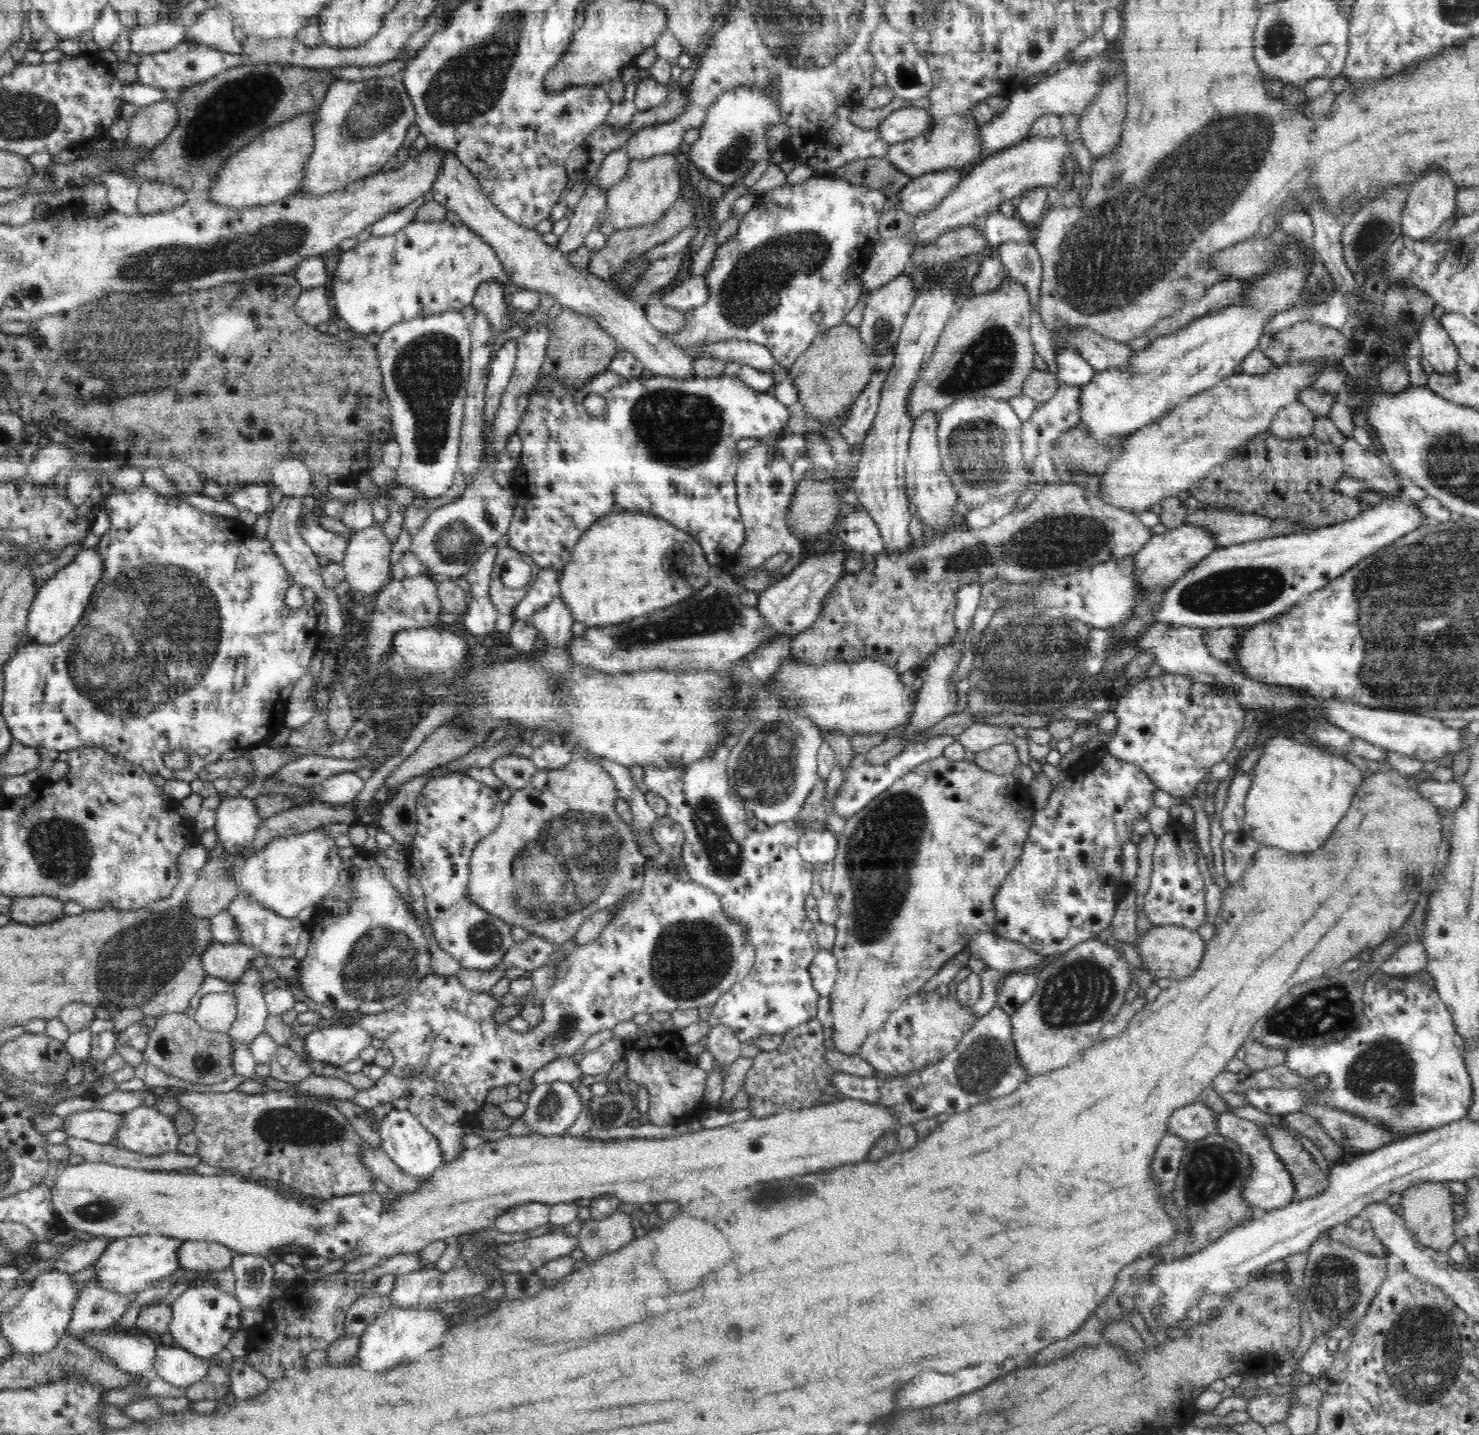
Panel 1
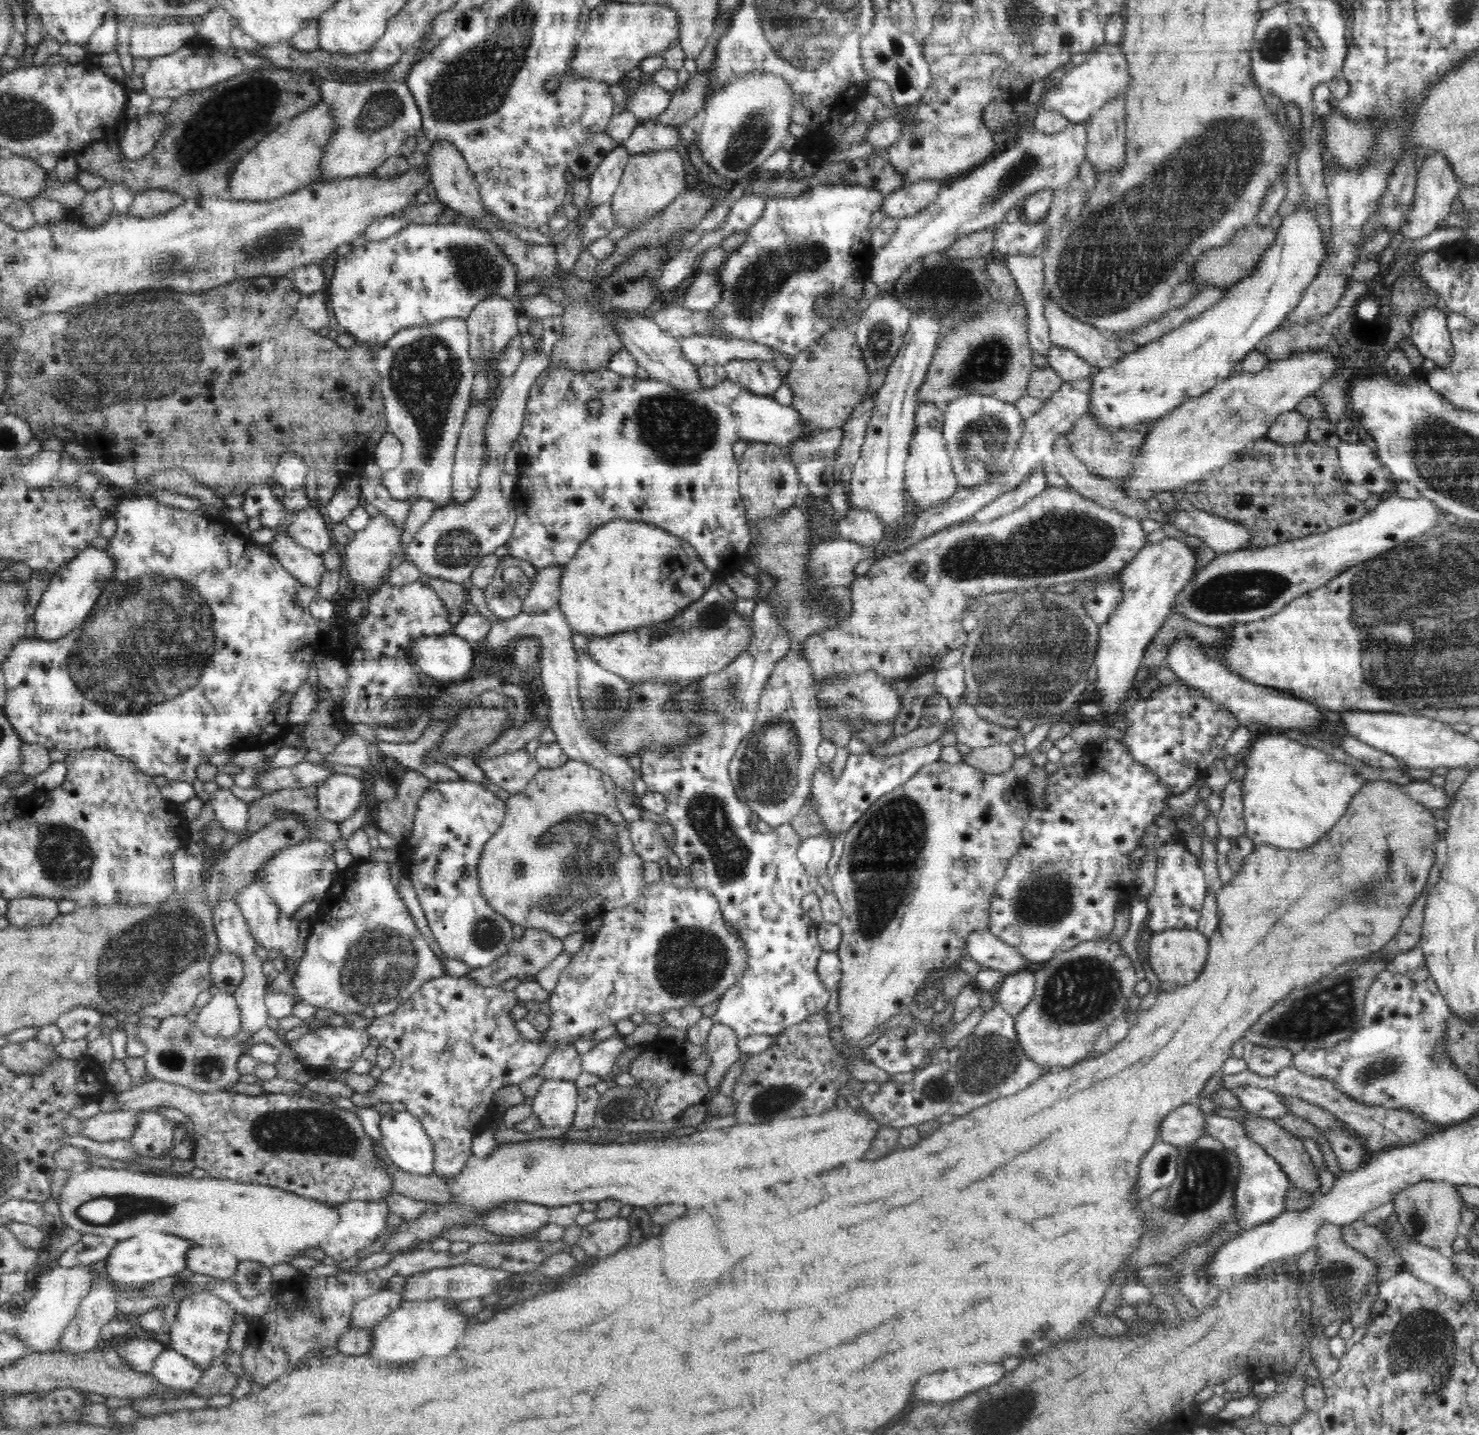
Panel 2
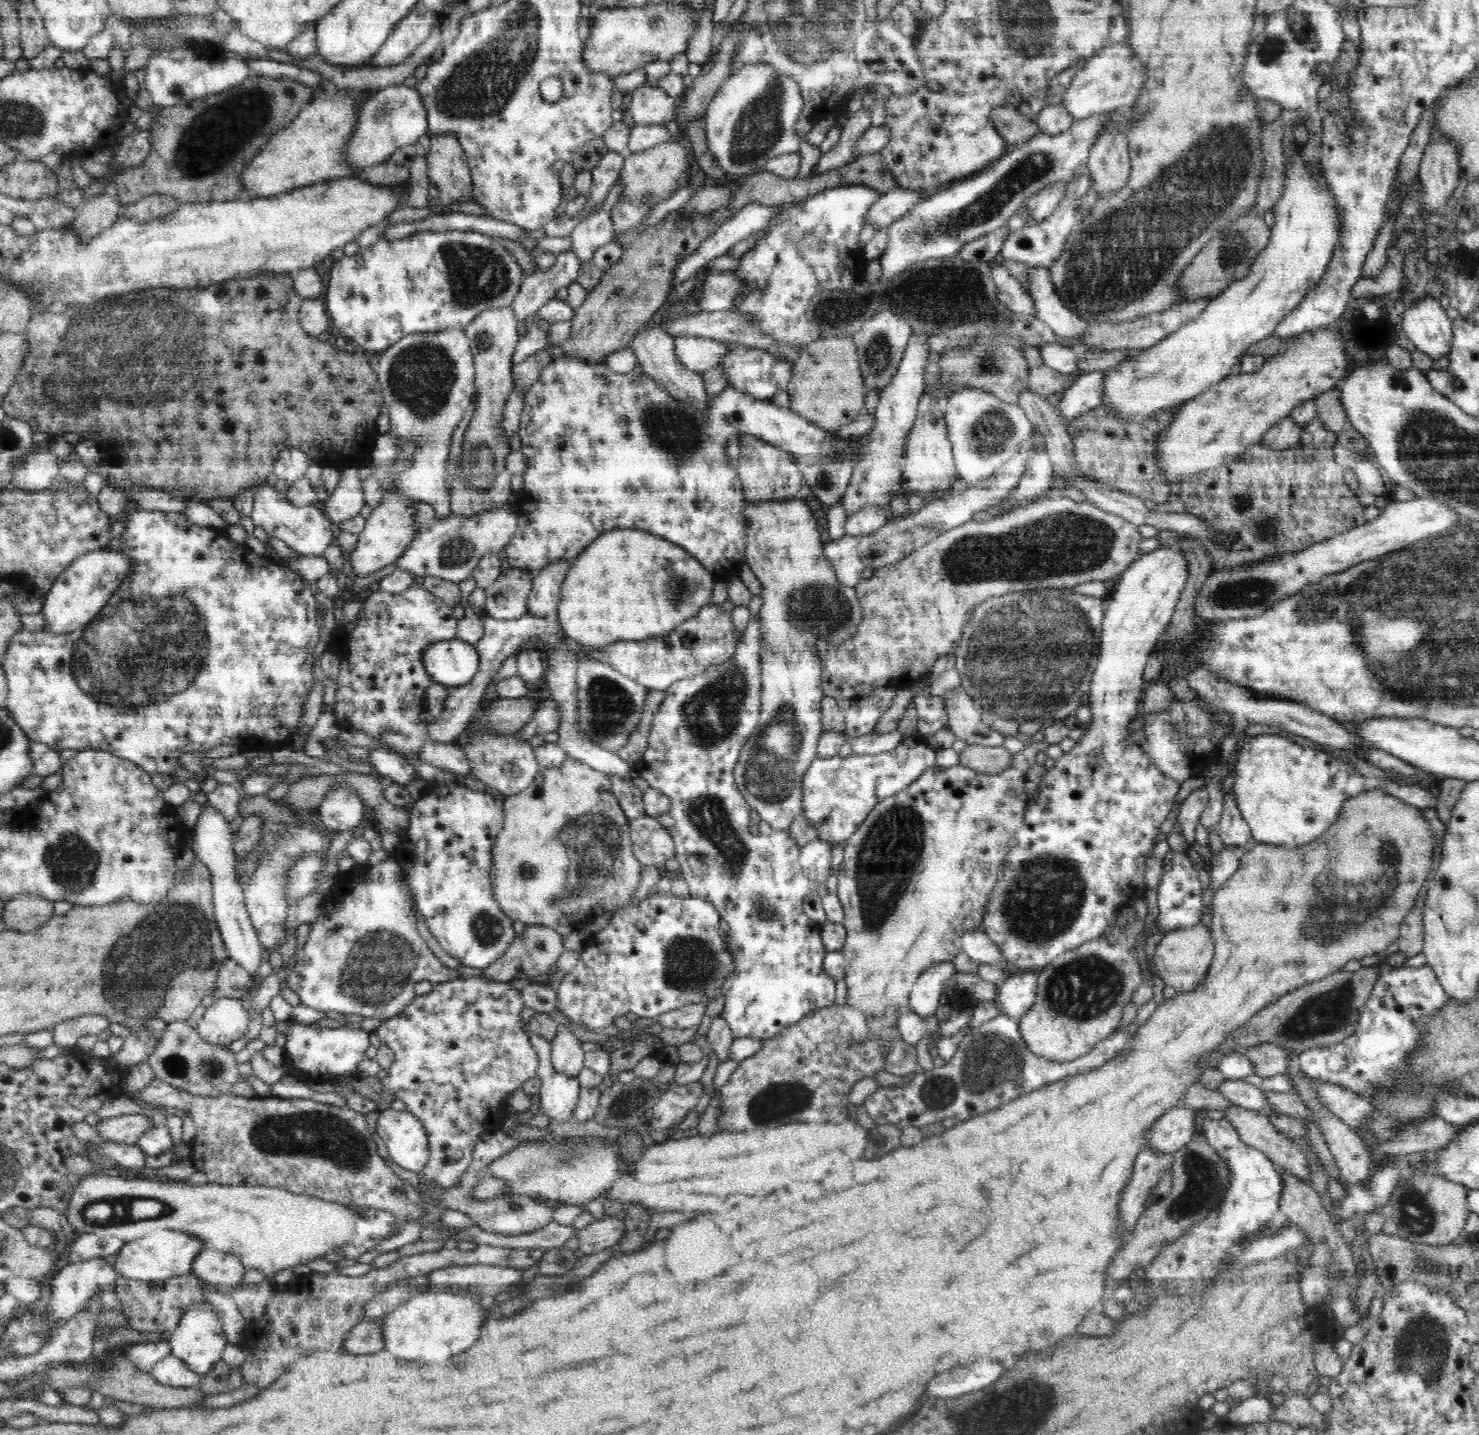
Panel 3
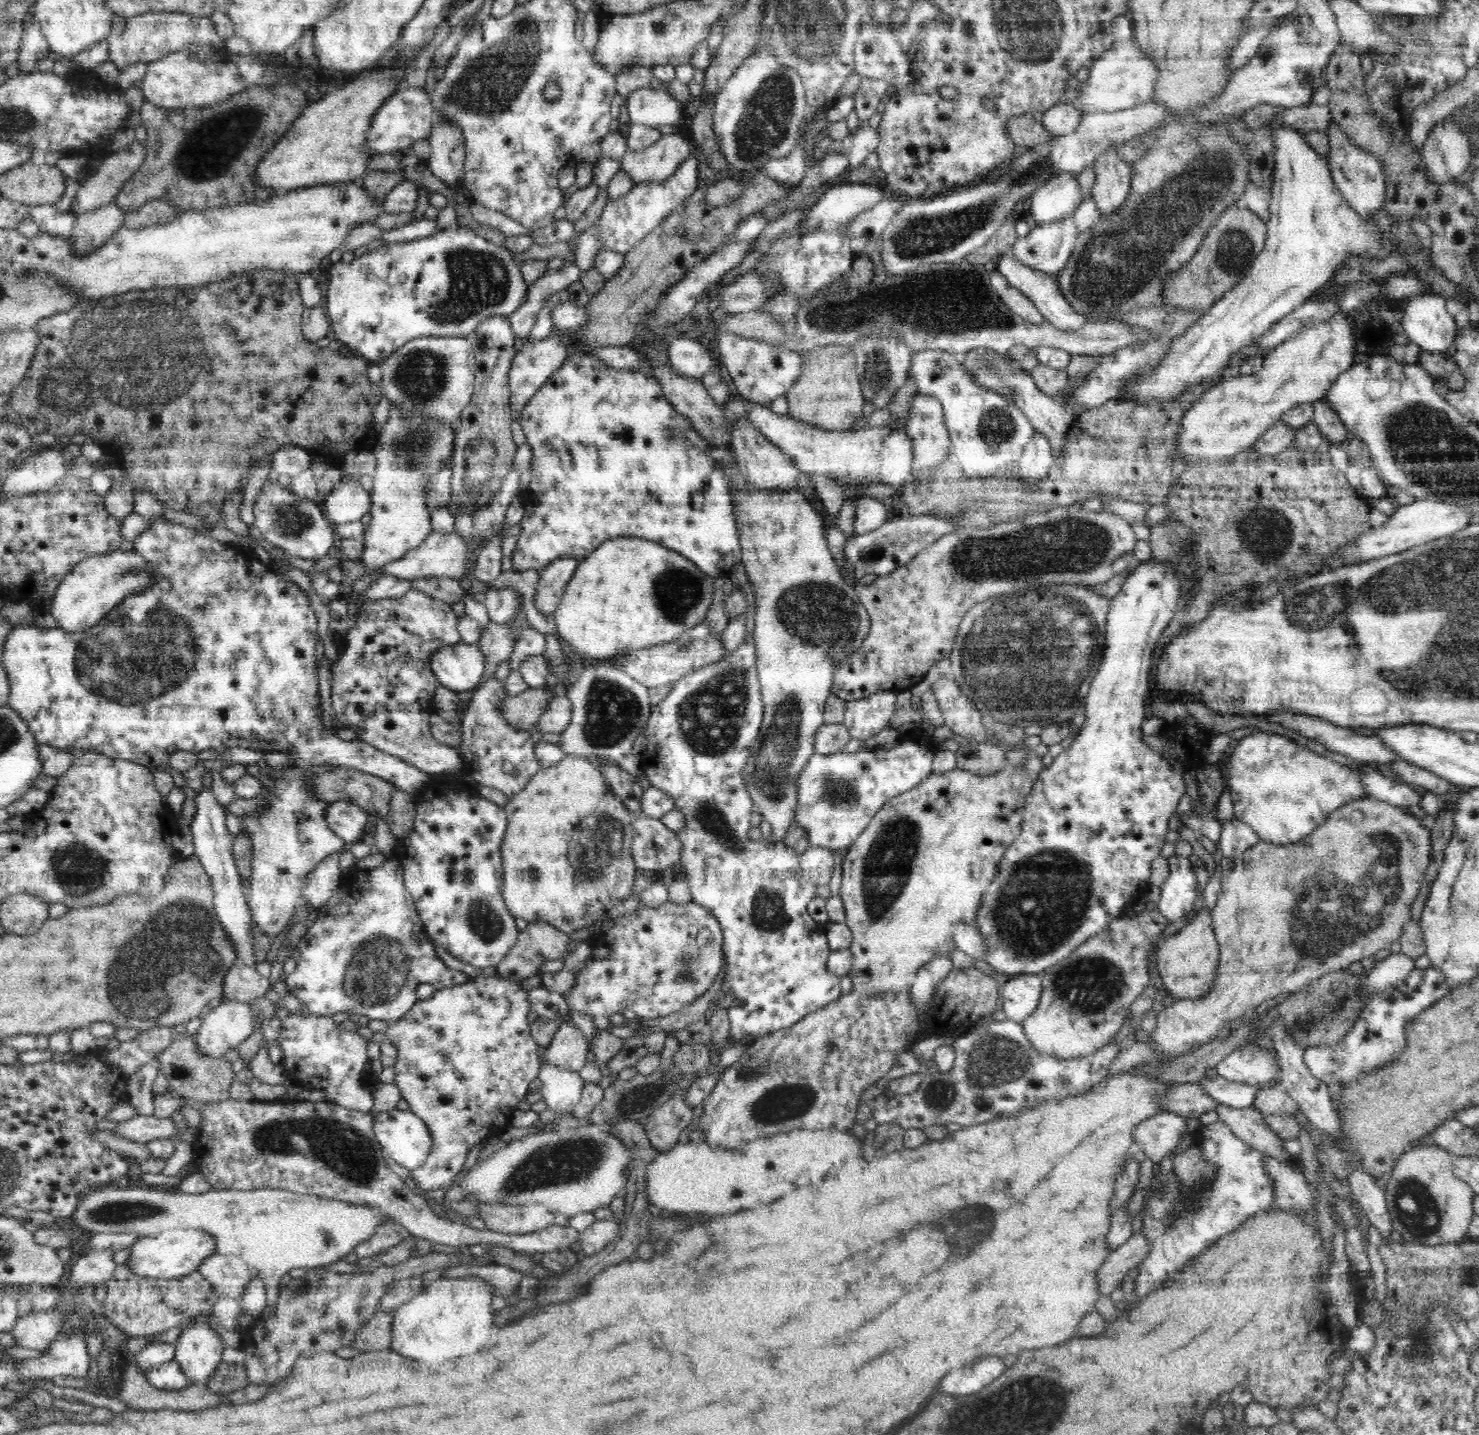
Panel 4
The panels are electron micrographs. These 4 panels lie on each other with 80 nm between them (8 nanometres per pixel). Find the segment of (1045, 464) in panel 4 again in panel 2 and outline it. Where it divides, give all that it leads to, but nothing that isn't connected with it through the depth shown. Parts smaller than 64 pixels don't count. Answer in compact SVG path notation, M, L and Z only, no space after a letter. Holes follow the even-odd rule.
M1036 470L1028 476L1028 480L1020 483L1013 490L998 496L994 502L990 502L988 506L984 506L982 510L978 510L977 514L972 516L974 522L992 522L996 518L1009 514L1018 508L1021 508L1032 498L1036 498L1038 494L1046 488L1046 480L1044 480L1044 472Z

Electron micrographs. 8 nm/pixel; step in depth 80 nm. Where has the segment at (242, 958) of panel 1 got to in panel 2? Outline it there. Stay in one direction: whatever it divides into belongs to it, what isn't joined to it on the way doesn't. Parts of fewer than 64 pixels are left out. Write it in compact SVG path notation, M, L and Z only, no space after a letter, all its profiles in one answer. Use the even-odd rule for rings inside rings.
M232 952L216 954L210 962L210 977L218 991L234 994L240 982L244 980L244 962Z

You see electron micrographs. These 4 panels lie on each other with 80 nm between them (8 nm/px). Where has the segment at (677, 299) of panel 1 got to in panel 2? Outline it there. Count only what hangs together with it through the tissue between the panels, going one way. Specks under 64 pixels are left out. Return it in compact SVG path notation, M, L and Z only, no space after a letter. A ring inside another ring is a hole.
M696 273L676 304L688 310L710 311L720 302L722 289L717 274Z

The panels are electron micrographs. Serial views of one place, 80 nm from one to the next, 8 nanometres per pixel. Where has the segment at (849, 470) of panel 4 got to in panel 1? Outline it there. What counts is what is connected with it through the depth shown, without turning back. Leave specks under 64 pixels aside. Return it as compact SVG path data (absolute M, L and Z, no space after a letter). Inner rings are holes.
M606 370L592 377L584 386L571 388L569 384L563 384L559 380L547 380L542 378L536 384L536 388L530 392L527 402L524 404L521 422L517 428L523 448L519 458L516 472L513 473L510 484L508 485L511 493L515 496L516 508L514 516L509 526L508 546L518 549L520 553L528 555L539 566L540 569L551 569L561 572L564 565L570 560L572 549L579 540L583 532L591 527L599 518L608 514L618 514L618 512L643 512L660 517L664 521L674 525L680 531L692 535L700 543L704 551L706 561L711 566L716 564L728 566L736 561L737 550L743 545L745 539L745 528L741 519L740 509L738 509L738 496L736 490L736 472L740 463L740 453L737 450L737 442L742 438L756 438L763 441L775 442L784 438L786 434L782 429L786 426L790 418L790 411L785 404L782 404L771 392L761 393L744 384L738 377L731 377L726 374L702 378L694 374L687 379L676 379L662 375L642 376L638 378L626 379L615 372ZM588 394L597 394L605 400L604 414L594 416L586 412L583 405L584 399Z

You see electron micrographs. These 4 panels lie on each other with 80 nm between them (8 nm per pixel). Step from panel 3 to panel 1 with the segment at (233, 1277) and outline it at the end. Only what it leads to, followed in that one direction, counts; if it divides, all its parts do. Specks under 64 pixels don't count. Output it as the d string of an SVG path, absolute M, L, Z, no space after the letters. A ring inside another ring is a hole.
M202 1239L183 1240L179 1248L179 1266L206 1272L231 1266L233 1252L228 1247Z

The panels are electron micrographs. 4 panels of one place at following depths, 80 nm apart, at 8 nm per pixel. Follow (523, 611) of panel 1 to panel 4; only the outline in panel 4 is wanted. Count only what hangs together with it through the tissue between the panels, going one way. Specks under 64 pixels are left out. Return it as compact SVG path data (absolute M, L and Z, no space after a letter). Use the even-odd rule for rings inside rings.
M569 556L560 557L539 572L540 579L536 584L534 604L540 613L549 618L552 616L564 589L578 568L579 561Z

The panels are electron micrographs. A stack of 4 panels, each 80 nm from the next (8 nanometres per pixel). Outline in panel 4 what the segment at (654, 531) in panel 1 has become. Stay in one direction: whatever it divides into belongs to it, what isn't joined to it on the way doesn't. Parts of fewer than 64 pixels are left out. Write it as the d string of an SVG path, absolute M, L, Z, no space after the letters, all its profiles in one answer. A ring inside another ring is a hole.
M609 538L606 542L597 546L587 557L580 559L578 568L576 568L574 576L572 576L572 579L568 582L568 586L564 589L559 605L555 607L555 611L550 619L552 622L555 622L561 638L573 646L576 652L576 657L581 663L600 661L611 662L614 657L627 653L628 651L647 649L651 646L673 641L687 628L693 627L704 621L704 615L708 612L708 608L710 608L710 604L712 604L714 598L714 583L714 580L704 574L696 564L688 560L684 555L681 555L672 549L668 549L668 547L660 545L660 543L641 540L640 538L614 538L614 540Z

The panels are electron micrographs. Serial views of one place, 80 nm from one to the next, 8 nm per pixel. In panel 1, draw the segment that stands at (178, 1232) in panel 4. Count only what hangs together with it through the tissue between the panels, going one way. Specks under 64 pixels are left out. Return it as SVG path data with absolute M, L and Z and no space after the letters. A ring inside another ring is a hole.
M160 1234L117 1238L109 1243L100 1257L91 1264L91 1267L95 1268L93 1277L97 1278L100 1286L106 1290L125 1295L137 1292L180 1268L178 1252L182 1241L176 1237L170 1238Z

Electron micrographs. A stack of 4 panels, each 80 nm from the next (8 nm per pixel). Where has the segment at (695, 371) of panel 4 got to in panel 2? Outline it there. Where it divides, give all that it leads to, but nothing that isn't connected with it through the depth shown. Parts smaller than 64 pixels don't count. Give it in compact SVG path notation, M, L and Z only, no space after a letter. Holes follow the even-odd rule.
M692 335L679 339L682 353L697 367L722 365L732 359L773 362L774 351L757 342L744 339L724 339L720 336Z

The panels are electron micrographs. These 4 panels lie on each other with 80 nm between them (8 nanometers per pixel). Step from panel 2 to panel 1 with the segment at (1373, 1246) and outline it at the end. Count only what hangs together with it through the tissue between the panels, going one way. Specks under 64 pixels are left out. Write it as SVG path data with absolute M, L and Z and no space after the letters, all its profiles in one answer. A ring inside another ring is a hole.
M1358 1216L1348 1222L1330 1227L1326 1231L1327 1236L1320 1237L1329 1237L1360 1252L1378 1257L1386 1257L1390 1254L1388 1250L1384 1251L1383 1243L1376 1238L1371 1222Z

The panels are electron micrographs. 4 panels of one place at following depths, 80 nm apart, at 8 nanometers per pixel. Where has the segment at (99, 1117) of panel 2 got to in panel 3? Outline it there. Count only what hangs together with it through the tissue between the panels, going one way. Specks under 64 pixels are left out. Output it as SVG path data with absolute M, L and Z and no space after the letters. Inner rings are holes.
M136 1113L100 1119L95 1127L98 1136L104 1140L134 1145L142 1134L153 1127L153 1124L146 1115Z

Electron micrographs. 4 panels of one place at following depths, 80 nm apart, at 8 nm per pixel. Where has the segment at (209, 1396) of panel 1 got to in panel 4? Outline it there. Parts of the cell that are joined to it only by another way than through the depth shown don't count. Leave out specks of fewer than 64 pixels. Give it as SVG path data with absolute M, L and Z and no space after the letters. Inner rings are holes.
M220 1362L215 1373L207 1380L207 1387L218 1395L228 1395L249 1384L245 1363Z

